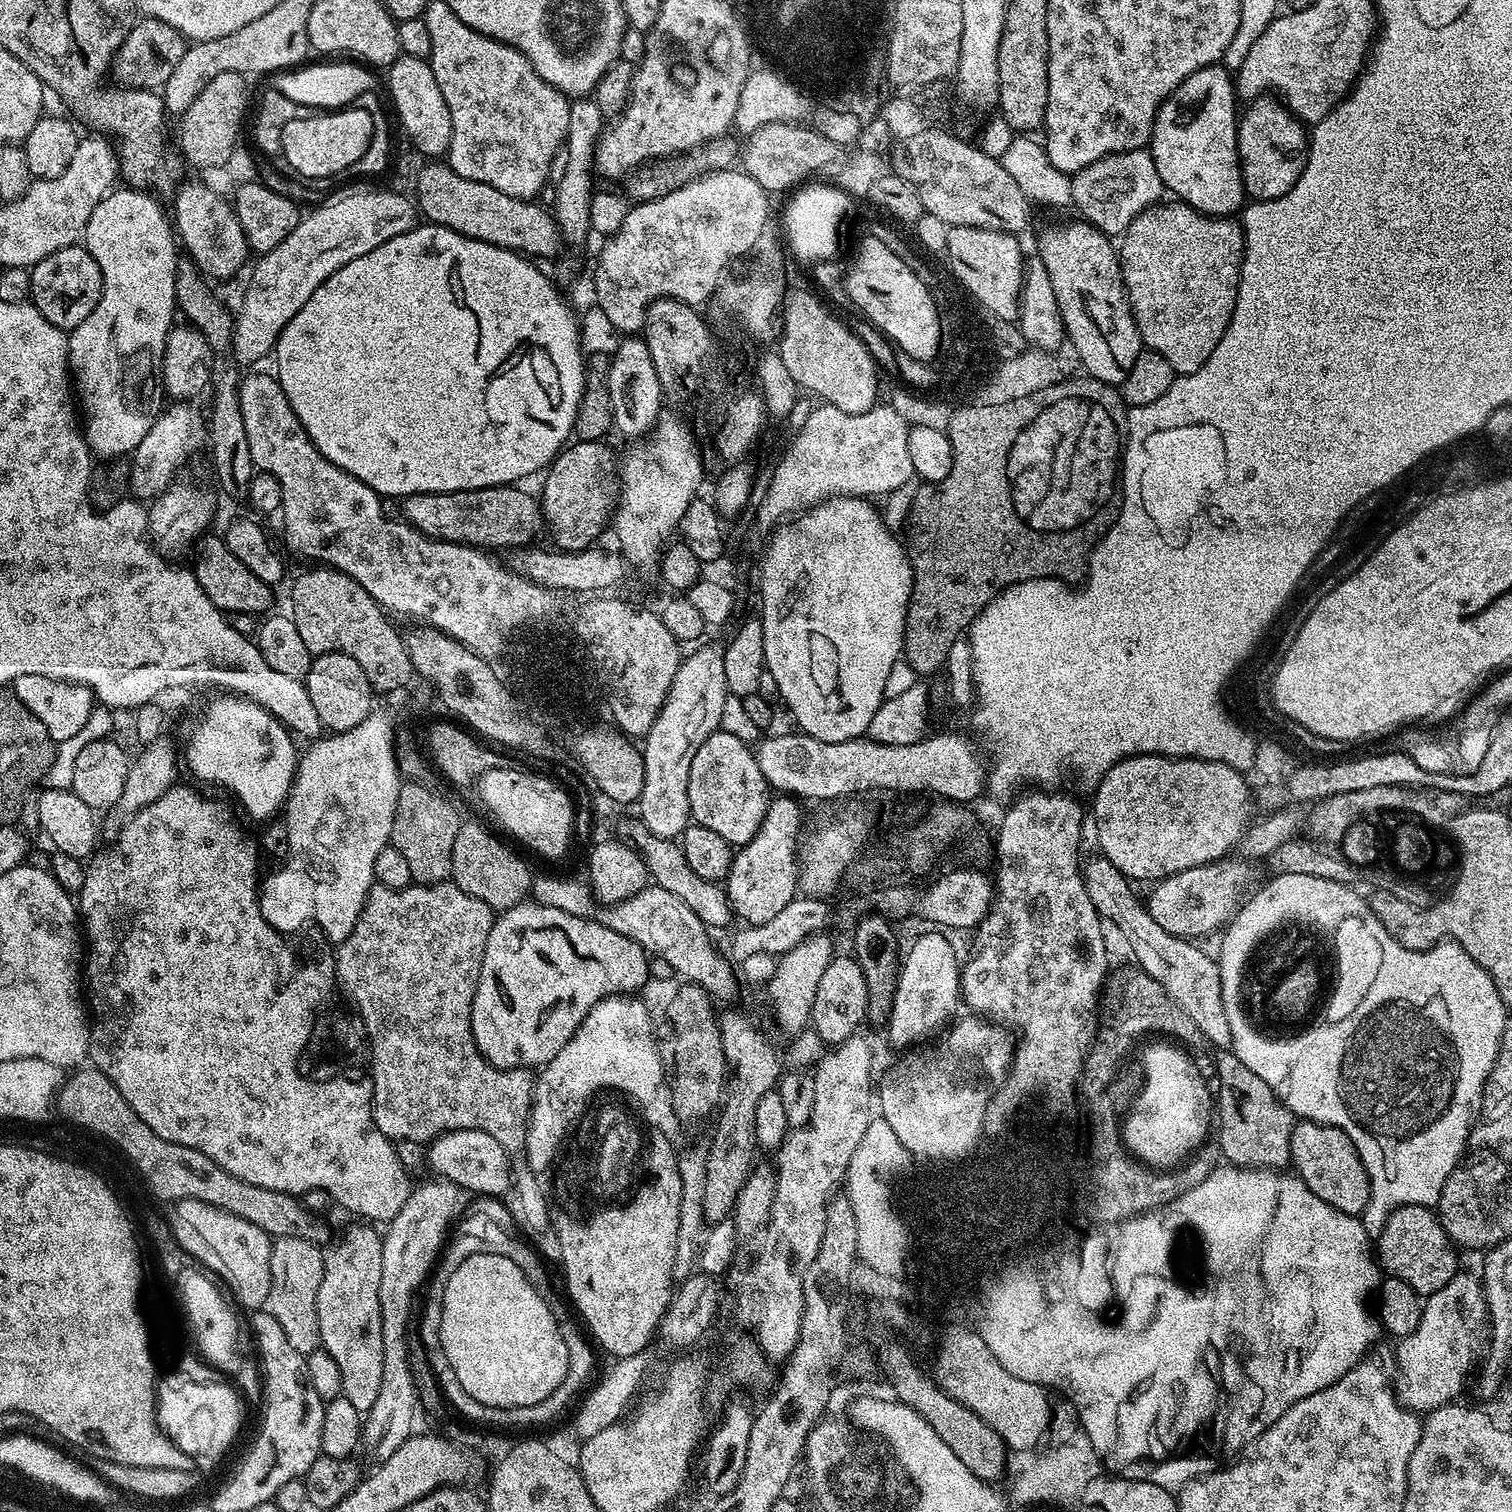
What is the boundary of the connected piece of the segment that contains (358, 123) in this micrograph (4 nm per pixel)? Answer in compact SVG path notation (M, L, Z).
M348 106L343 110L328 110L323 114L313 114L310 118L298 118L288 123L286 130L282 130L282 160L285 160L300 176L309 176L312 180L324 180L327 176L336 176L339 172L355 169L356 164L366 154L372 141L373 113L368 113L360 106Z

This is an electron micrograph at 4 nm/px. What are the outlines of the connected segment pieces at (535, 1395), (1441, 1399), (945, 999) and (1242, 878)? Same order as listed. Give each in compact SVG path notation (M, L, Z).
M489 1250L476 1252L470 1258L466 1258L454 1270L454 1274L450 1274L450 1278L444 1282L444 1297L440 1303L440 1309L442 1310L442 1322L440 1323L442 1350L454 1370L454 1378L458 1378L462 1390L466 1390L466 1394L470 1394L470 1398L474 1398L491 1408L521 1408L522 1406L534 1406L538 1402L550 1398L554 1394L554 1390L558 1390L558 1386L562 1386L568 1369L568 1351L566 1350L566 1342L560 1333L557 1313L540 1295L540 1291L526 1278L526 1274L516 1265L511 1255L504 1253L503 1256L500 1252Z
M1464 1270L1442 1290L1425 1297L1417 1329L1401 1337L1394 1348L1394 1391L1404 1407L1427 1414L1459 1397L1480 1348L1480 1319L1485 1319L1485 1308L1481 1277Z
M928 931L932 932L922 933L909 946L904 958L902 956L900 974L896 977L894 1006L888 1016L886 1035L889 1042L897 1044L900 1050L927 1041L924 1039L931 1032L939 1033L953 1019L952 1011L955 1010L956 1003L959 1005L962 1000L960 995L962 964L959 959L956 961L956 948L944 937L947 935L943 931Z
M1223 858L1211 864L1194 866L1165 878L1167 883L1152 897L1152 908L1163 930L1174 936L1198 938L1196 936L1219 933L1231 922L1253 887L1253 865L1244 858L1232 859Z

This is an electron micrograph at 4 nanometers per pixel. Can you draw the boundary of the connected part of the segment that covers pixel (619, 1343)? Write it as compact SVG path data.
M657 1130L646 1141L652 1154L652 1176L648 1176L648 1184L640 1188L636 1205L624 1208L617 1218L592 1224L592 1228L572 1228L572 1224L564 1224L564 1260L567 1260L567 1267L562 1271L562 1277L568 1283L568 1296L576 1303L581 1316L579 1319L586 1328L588 1323L591 1339L597 1345L600 1343L612 1358L633 1356L647 1349L652 1335L655 1332L657 1335L663 1325L664 1317L668 1315L668 1304L674 1295L682 1178L676 1165L677 1149L672 1149L667 1134L667 1131Z

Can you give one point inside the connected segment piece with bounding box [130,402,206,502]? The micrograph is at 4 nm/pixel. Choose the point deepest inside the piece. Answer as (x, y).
(176, 432)

